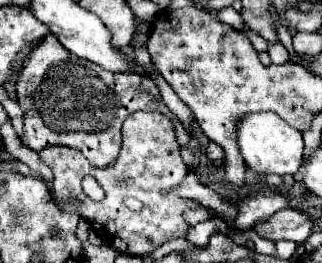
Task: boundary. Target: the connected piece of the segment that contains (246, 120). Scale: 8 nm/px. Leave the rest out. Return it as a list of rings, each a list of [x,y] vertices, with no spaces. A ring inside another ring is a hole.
[[[250,113],[238,119],[236,141],[246,165],[256,173],[296,173],[302,163],[302,133],[282,121],[276,113]]]

